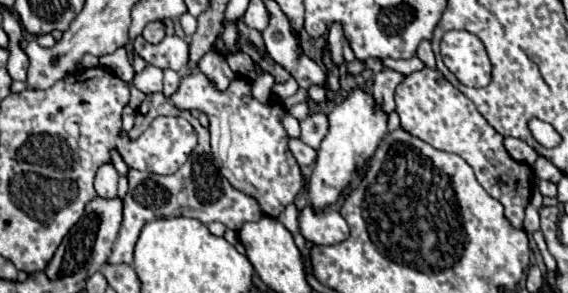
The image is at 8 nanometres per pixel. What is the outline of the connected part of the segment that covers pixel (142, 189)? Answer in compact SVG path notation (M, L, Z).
M149 94L143 104L137 110L137 118L135 118L135 126L129 132L131 138L143 134L149 126L149 122L157 116L165 116L165 114L181 114L185 120L191 122L191 126L197 130L199 142L195 146L195 150L191 152L189 160L173 174L173 176L157 176L157 174L149 174L149 172L139 172L139 170L129 170L129 192L123 200L125 208L123 208L123 224L121 224L121 232L119 238L115 240L113 246L113 254L109 258L109 262L113 264L121 264L133 262L133 248L135 242L141 234L141 228L151 222L151 220L159 220L165 216L193 216L195 212L203 212L203 224L209 224L213 220L223 222L227 228L231 230L241 230L241 226L245 222L257 222L263 218L261 208L257 206L257 202L249 196L245 196L243 192L235 190L217 170L213 154L211 154L211 146L209 146L209 130L205 130L197 118L193 118L187 110L177 110L175 106L171 106L171 102L161 94Z

